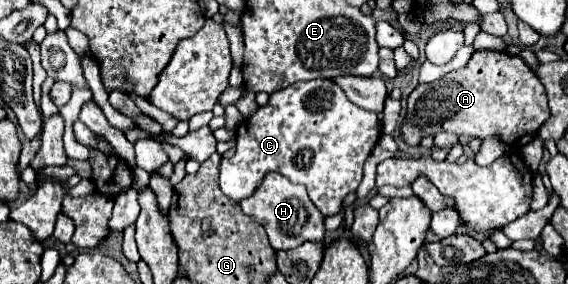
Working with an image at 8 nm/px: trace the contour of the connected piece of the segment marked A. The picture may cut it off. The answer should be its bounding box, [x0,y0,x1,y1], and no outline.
[401,50,551,148]

